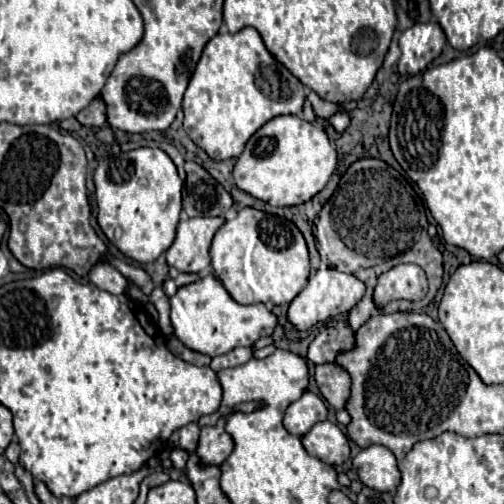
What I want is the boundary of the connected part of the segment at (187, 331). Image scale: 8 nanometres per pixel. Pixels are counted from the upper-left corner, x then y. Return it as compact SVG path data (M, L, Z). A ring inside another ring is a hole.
M213 272L193 284L181 286L177 294L169 300L169 304L175 336L187 348L207 354L211 358L227 354L237 346L253 346L255 340L259 340L261 336L271 336L277 326L277 316L267 310L265 304L237 304L225 290L221 280L213 276Z

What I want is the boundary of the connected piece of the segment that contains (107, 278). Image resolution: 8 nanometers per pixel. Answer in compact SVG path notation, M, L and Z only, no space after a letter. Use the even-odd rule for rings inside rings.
M99 262L89 274L89 282L111 294L125 294L129 286L129 280L109 262Z

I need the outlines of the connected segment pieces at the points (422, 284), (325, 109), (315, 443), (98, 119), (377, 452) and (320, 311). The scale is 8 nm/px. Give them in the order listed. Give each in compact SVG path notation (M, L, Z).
M399 264L379 276L375 302L385 306L395 298L423 298L427 294L427 276L415 264Z
M307 90L305 92L307 94L307 100L311 102L311 106L313 106L313 112L319 116L319 118L331 118L337 110L343 110L341 106L337 106L337 104L331 104L331 102L325 102L325 100L321 100L313 90Z
M325 420L317 422L303 438L301 438L305 450L323 460L325 464L343 464L349 458L349 440L339 430L337 424Z
M95 98L87 108L83 108L77 116L77 120L83 126L103 126L107 122L105 116L105 102L101 98Z
M369 446L361 450L353 458L353 468L357 470L359 480L365 486L379 490L379 492L393 494L401 482L395 456L385 446Z
M319 268L307 282L307 286L297 294L297 298L291 302L289 306L289 322L299 328L299 330L307 330L317 322L325 322L331 316L337 314L345 314L349 312L365 294L365 284L361 280L357 280L351 274L343 274L337 272L333 268Z

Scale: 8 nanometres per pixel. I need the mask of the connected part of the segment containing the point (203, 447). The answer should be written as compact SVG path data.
M221 417L216 425L201 428L197 456L207 466L219 466L233 452L233 440L225 432L225 424L226 418Z

